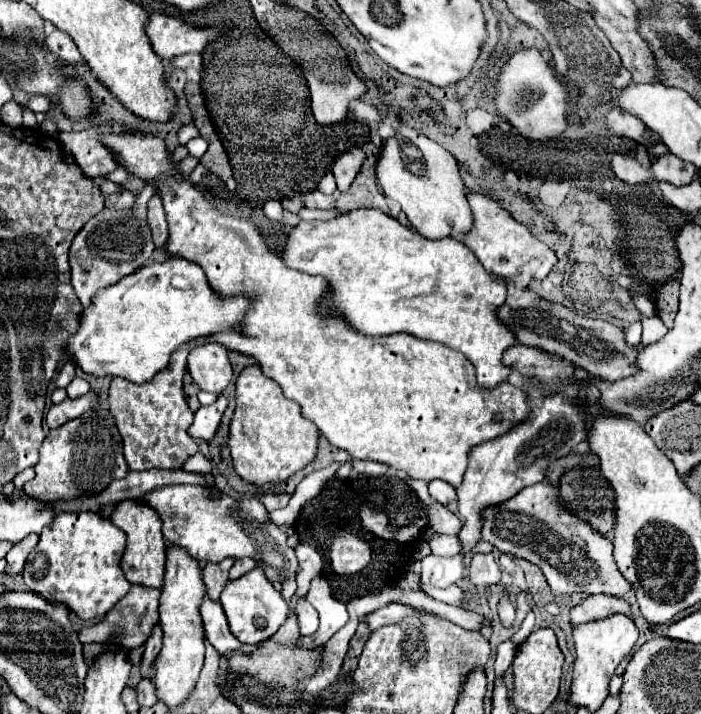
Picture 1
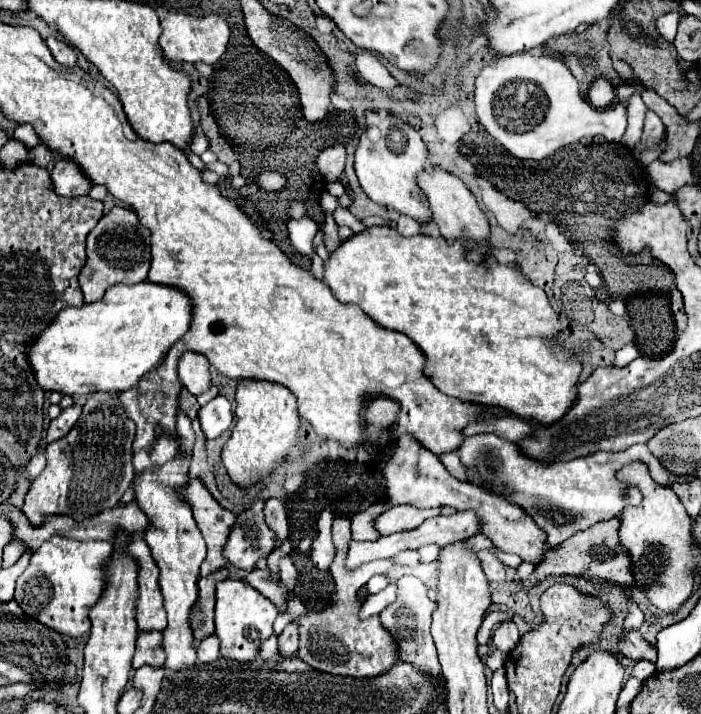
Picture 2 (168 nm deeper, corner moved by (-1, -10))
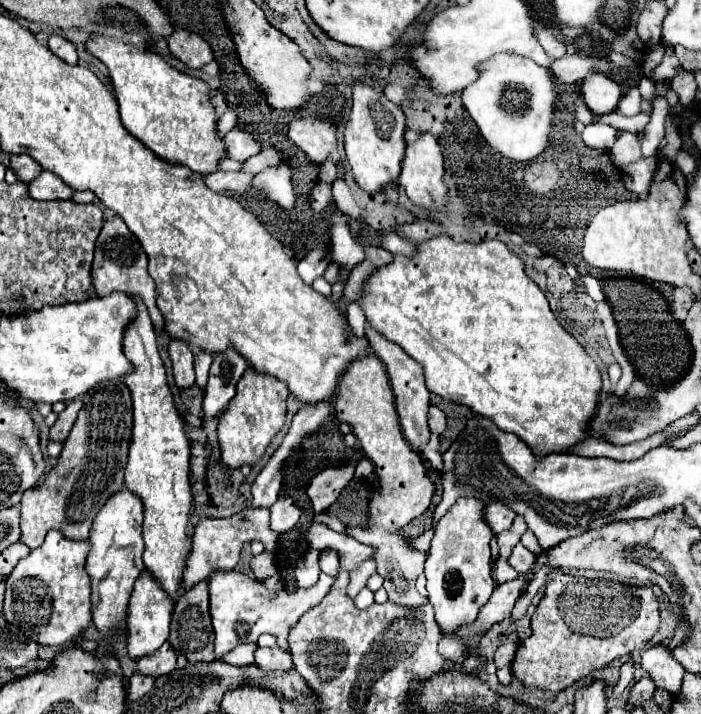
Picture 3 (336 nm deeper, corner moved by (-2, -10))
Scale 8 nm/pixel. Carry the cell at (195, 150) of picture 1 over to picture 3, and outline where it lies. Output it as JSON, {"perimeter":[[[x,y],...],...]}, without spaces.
{"perimeter":[[[233,128],[229,134],[225,134],[223,142],[227,146],[225,148],[227,158],[239,160],[239,162],[247,160],[249,156],[253,156],[253,154],[257,154],[261,150],[259,142],[255,142],[251,134],[245,134],[243,130],[237,130],[237,128]]]}

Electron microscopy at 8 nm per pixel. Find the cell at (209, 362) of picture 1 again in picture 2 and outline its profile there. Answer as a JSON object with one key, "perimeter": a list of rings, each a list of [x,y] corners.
{"perimeter":[[[184,352],[178,360],[178,380],[192,394],[202,394],[210,386],[210,362],[196,352]]]}

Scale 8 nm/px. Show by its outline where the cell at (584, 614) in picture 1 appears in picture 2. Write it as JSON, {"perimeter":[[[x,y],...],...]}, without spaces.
{"perimeter":[[[630,632],[626,638],[620,636],[618,638],[618,646],[620,646],[620,654],[624,654],[626,658],[638,662],[638,660],[648,660],[648,662],[656,662],[656,646],[652,646],[650,642],[646,642],[640,632]]]}

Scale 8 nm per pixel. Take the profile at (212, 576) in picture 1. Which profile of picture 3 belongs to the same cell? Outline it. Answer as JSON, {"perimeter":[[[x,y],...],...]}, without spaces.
{"perimeter":[[[207,580],[195,584],[193,588],[189,588],[179,602],[175,602],[175,610],[173,610],[173,620],[171,620],[171,636],[169,642],[173,646],[173,650],[177,654],[187,656],[187,660],[193,662],[209,662],[215,660],[213,656],[213,626],[211,626],[211,614],[209,614],[209,588],[207,588]]]}

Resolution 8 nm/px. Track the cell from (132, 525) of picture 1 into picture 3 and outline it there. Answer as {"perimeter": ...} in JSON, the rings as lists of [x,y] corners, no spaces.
{"perimeter":[[[143,568],[141,576],[135,582],[135,590],[131,596],[131,614],[127,620],[127,648],[133,660],[159,650],[161,644],[169,638],[171,612],[173,612],[173,606],[171,602],[167,602],[167,594],[159,590],[159,584],[155,582],[155,578],[151,578],[151,574]]]}

